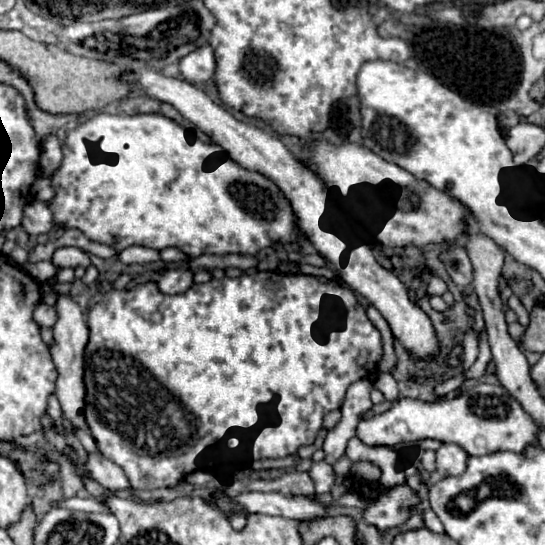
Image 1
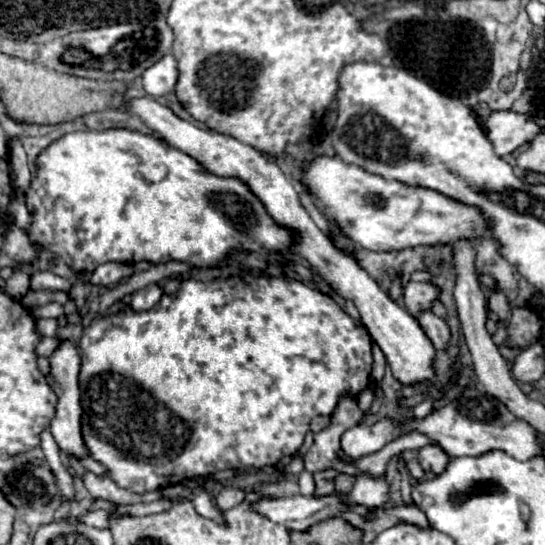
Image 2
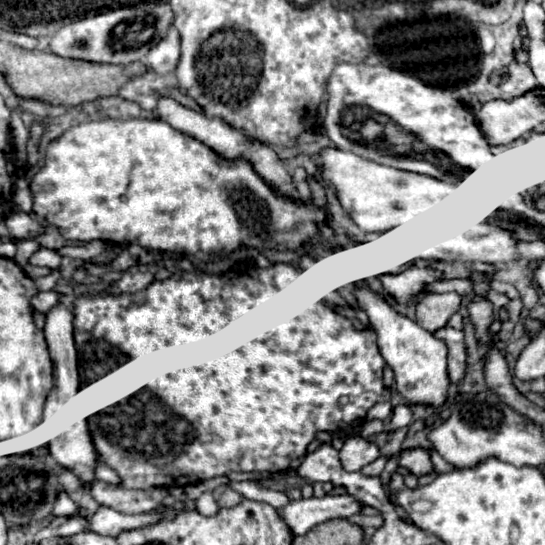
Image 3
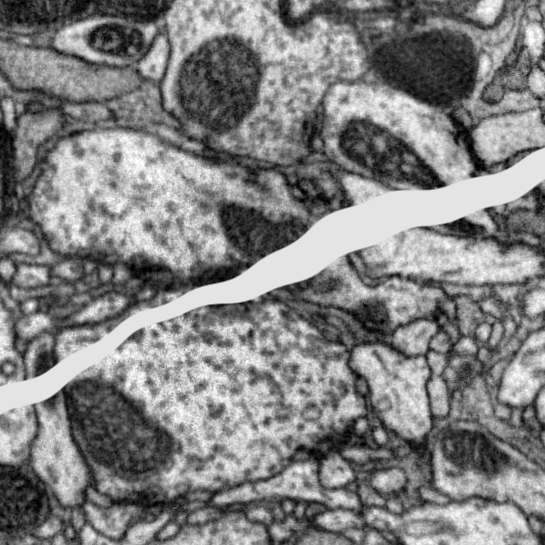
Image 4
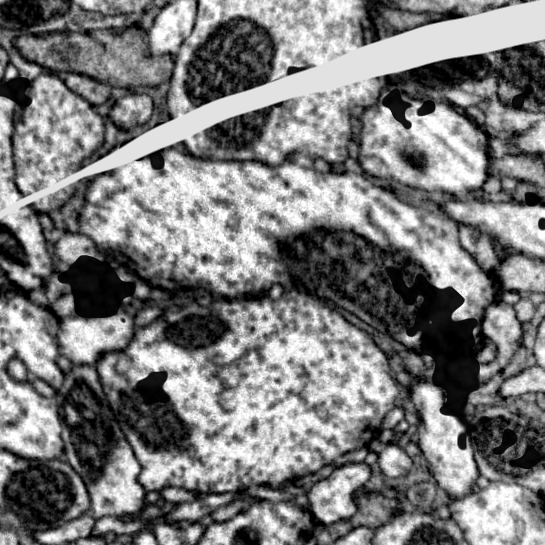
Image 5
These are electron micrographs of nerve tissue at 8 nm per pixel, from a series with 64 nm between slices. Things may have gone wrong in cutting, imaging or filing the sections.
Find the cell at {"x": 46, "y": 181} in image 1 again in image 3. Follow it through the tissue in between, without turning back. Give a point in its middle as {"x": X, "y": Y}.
{"x": 24, "y": 198}

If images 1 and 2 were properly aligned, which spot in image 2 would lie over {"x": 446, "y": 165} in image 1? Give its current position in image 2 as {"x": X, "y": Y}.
{"x": 420, "y": 162}

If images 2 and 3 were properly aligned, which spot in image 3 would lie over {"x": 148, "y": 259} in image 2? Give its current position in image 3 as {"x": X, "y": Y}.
{"x": 147, "y": 243}

